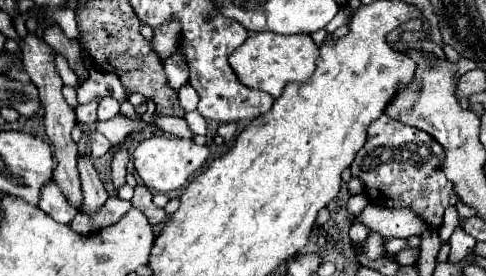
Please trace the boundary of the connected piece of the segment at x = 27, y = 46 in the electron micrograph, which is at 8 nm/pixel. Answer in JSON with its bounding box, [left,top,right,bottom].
[20,33,82,209]

